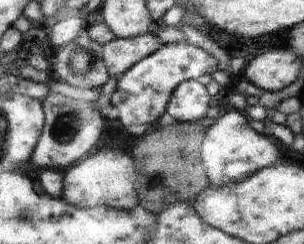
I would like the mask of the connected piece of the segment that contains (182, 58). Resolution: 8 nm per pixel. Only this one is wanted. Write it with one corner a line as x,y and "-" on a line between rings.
187,41
165,44
157,54
142,60
126,76
121,77
117,93
113,97
113,105
119,109
121,121
127,127
151,125
151,123
157,123
167,113
169,101
179,85
186,80
199,81
203,75
214,75
219,70
220,64
217,63
217,59
205,48
192,45

